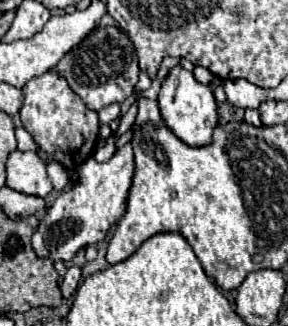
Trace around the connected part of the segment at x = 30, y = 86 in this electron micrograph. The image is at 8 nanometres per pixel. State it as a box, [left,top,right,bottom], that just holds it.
[20,70,98,170]

